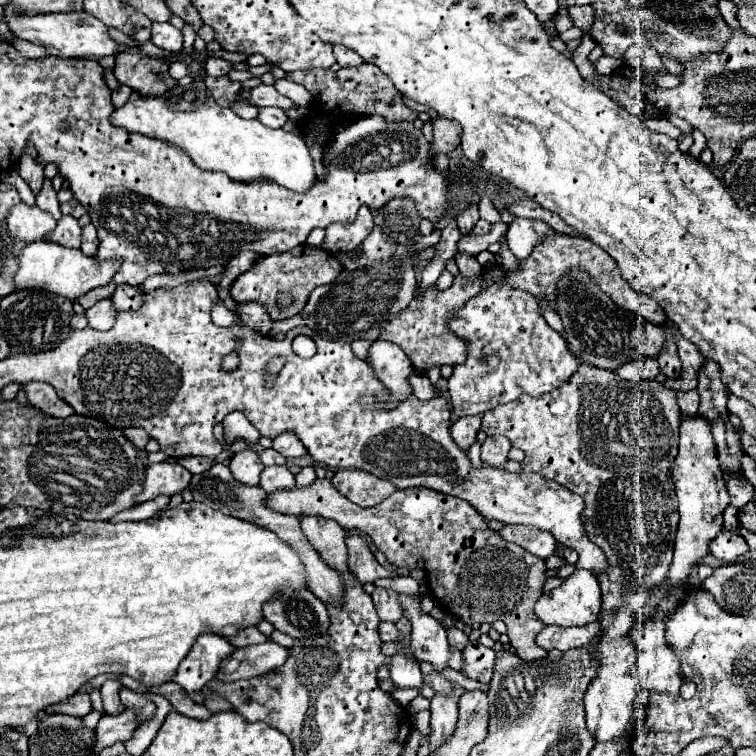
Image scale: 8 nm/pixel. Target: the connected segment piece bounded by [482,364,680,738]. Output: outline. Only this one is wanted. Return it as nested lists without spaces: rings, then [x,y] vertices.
[[[582,364],[574,374],[572,374],[572,380],[568,380],[568,384],[564,384],[564,388],[556,388],[544,396],[538,396],[538,398],[532,398],[532,396],[520,396],[518,400],[514,402],[508,402],[508,404],[502,404],[502,406],[496,406],[494,410],[488,410],[482,418],[482,430],[486,434],[502,434],[506,436],[514,448],[520,448],[524,450],[526,458],[522,460],[522,470],[524,472],[538,472],[550,480],[556,480],[558,484],[566,486],[568,490],[580,494],[586,502],[586,508],[584,508],[584,526],[586,526],[586,532],[588,536],[592,538],[594,544],[598,544],[608,562],[610,562],[610,570],[608,574],[600,576],[600,588],[602,588],[602,610],[600,610],[600,620],[604,620],[604,636],[600,638],[600,644],[598,644],[598,676],[592,680],[592,684],[588,686],[586,690],[586,696],[584,696],[584,706],[586,706],[586,728],[618,728],[618,738],[624,736],[628,724],[630,724],[630,718],[632,718],[632,712],[634,712],[634,698],[636,698],[636,692],[640,688],[640,682],[636,680],[636,648],[632,648],[632,636],[630,636],[630,630],[632,630],[632,618],[634,618],[634,612],[640,610],[642,606],[646,606],[646,602],[652,598],[652,590],[654,586],[660,586],[670,570],[670,562],[672,562],[672,546],[674,546],[674,536],[676,536],[676,526],[678,526],[678,512],[676,512],[676,494],[674,494],[674,488],[672,488],[672,476],[670,476],[670,470],[672,470],[672,460],[676,458],[676,448],[678,448],[678,426],[680,426],[680,408],[676,404],[676,392],[674,390],[668,390],[664,388],[658,380],[642,380],[642,382],[628,382],[628,380],[622,380],[616,372],[612,370],[604,370],[604,368],[596,368],[592,364]]]

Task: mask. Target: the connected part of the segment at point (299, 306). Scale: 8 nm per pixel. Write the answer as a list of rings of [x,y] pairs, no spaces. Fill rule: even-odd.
[[[308,244],[302,246],[296,246],[288,252],[276,252],[276,254],[270,254],[270,256],[262,256],[258,258],[258,262],[244,274],[240,274],[232,286],[230,286],[230,296],[236,300],[236,302],[260,302],[268,308],[270,316],[274,320],[284,320],[284,318],[290,318],[294,314],[300,314],[308,302],[308,296],[310,292],[316,288],[316,286],[322,286],[322,284],[330,284],[332,280],[336,280],[336,276],[340,274],[342,270],[342,262],[328,250],[324,248],[312,248]],[[280,292],[288,292],[292,294],[292,304],[282,310],[276,302],[278,294]]]

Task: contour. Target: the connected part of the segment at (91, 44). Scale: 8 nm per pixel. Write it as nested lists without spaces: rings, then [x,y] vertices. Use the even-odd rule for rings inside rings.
[[[60,12],[60,14],[34,16],[34,18],[14,16],[6,24],[14,36],[44,46],[48,54],[58,58],[106,58],[106,56],[116,56],[120,52],[118,44],[108,34],[108,28],[94,16],[88,16],[86,12]]]

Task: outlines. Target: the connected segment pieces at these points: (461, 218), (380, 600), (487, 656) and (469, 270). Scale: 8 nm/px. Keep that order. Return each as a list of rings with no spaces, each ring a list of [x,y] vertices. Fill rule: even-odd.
[[[468,204],[468,206],[458,214],[458,218],[456,218],[458,228],[460,228],[462,234],[468,234],[468,232],[472,230],[472,226],[476,224],[476,220],[478,220],[478,206],[476,206],[476,204]]]
[[[376,588],[372,592],[372,600],[378,612],[378,618],[384,622],[398,622],[404,616],[404,608],[398,600],[398,592],[392,588]]]
[[[470,642],[468,648],[462,652],[462,656],[466,660],[466,668],[462,670],[462,674],[470,676],[472,680],[484,682],[484,684],[492,680],[496,656],[498,656],[496,650],[486,648],[480,642]]]
[[[456,254],[456,264],[458,264],[458,268],[460,268],[460,274],[462,276],[466,276],[466,278],[472,278],[472,276],[478,276],[480,272],[482,272],[482,266],[480,266],[480,262],[476,260],[476,258],[472,258],[470,254]]]

